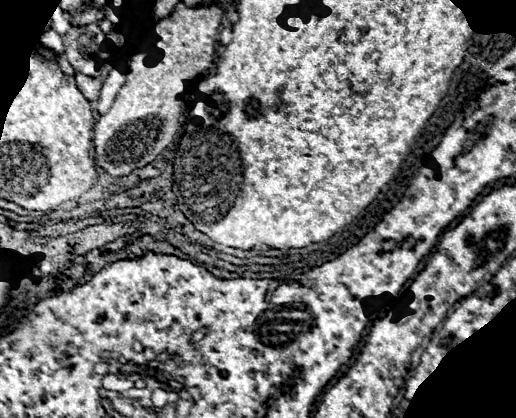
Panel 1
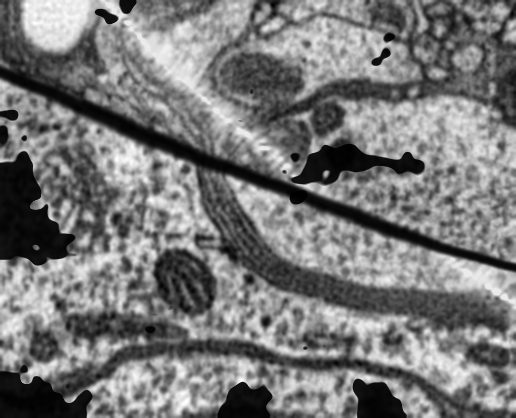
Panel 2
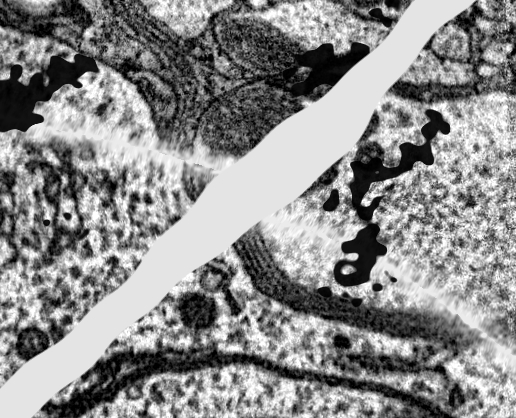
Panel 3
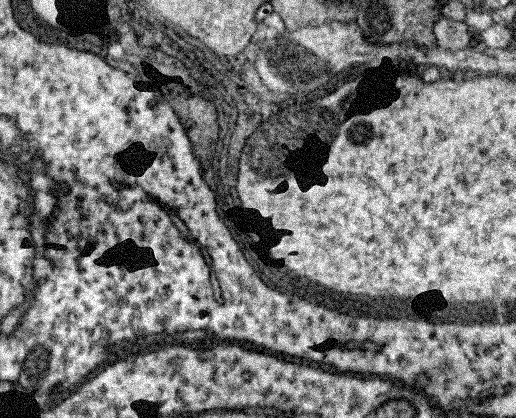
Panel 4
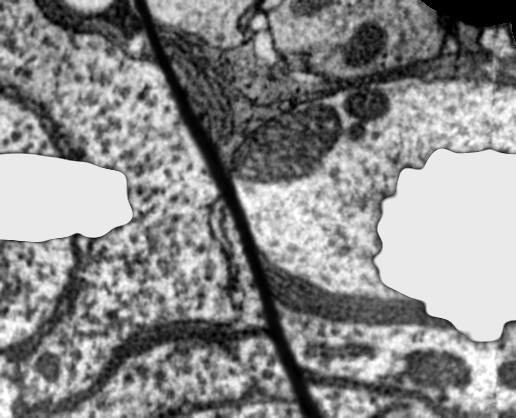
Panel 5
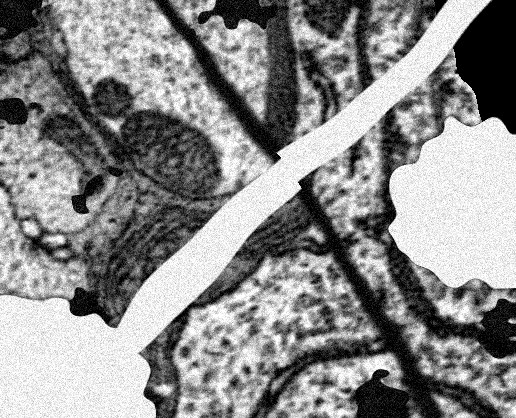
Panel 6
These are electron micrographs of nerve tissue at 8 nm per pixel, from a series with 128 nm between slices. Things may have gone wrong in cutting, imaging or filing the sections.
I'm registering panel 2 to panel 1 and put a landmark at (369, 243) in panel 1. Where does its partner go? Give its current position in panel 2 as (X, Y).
(298, 309)

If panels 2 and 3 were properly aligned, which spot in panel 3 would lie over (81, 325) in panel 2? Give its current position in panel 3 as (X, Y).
(68, 321)

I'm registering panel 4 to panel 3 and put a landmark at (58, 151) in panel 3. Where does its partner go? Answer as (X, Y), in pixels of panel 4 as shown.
(74, 176)

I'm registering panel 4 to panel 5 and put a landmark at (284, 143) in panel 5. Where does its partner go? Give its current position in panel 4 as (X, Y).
(298, 137)

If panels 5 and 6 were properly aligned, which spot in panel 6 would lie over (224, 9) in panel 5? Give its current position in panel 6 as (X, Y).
(62, 274)

